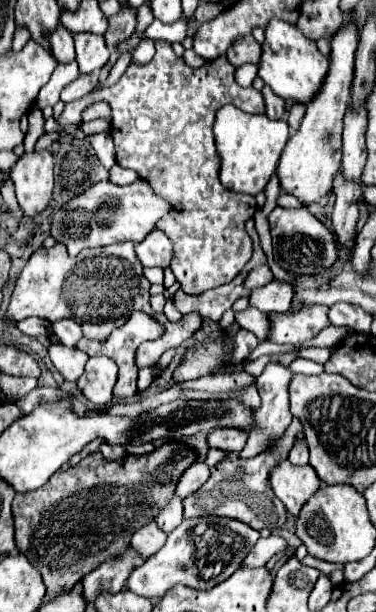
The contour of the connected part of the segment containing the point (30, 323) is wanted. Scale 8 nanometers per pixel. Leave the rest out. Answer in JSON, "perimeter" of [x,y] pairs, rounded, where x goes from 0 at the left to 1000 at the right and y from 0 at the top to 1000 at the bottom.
{"perimeter":[[[82,518],[82,521],[56,525],[51,528],[51,538],[66,547],[82,547],[93,554],[130,554],[136,551],[136,528],[130,525],[114,525],[104,518]]]}

